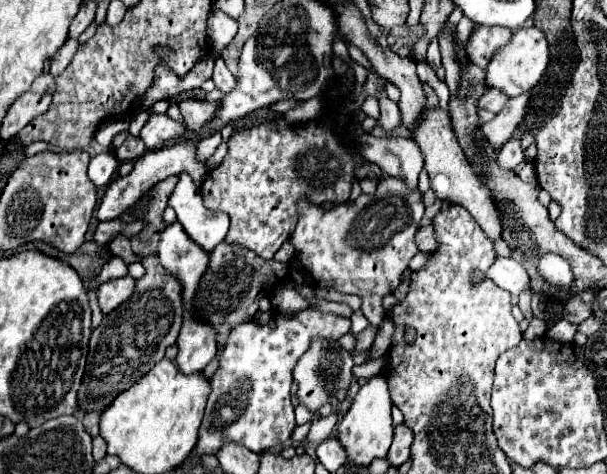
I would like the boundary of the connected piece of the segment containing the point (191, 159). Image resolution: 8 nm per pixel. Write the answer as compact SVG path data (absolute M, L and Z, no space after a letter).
M186 139L182 143L174 143L170 147L164 147L164 149L158 149L158 151L148 151L146 155L142 155L140 159L136 159L136 165L132 169L130 175L126 177L118 177L114 179L106 191L104 191L104 197L100 201L100 207L96 211L96 217L98 221L112 221L112 219L118 219L126 209L130 209L152 185L156 185L158 181L164 181L166 177L170 175L178 175L178 173L188 173L192 177L192 181L196 181L196 185L202 185L204 179L206 179L206 173L208 169L198 161L198 145L200 145L200 139Z

